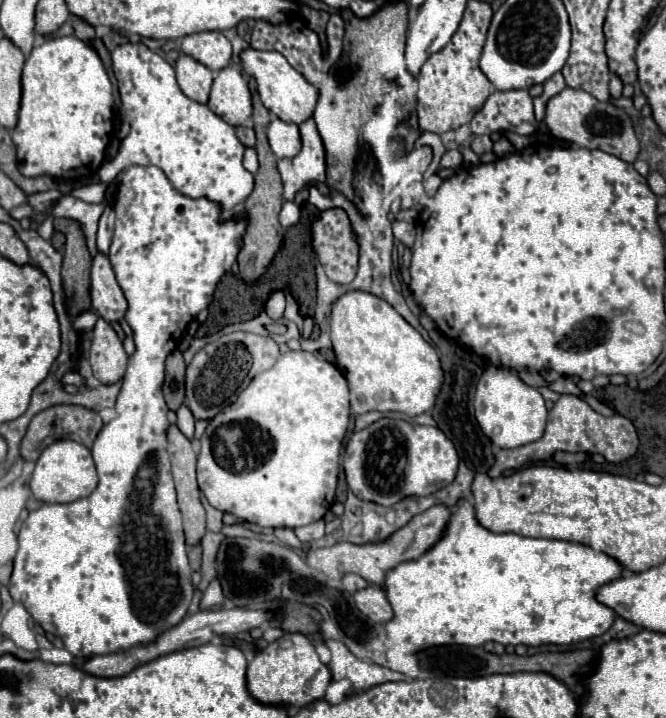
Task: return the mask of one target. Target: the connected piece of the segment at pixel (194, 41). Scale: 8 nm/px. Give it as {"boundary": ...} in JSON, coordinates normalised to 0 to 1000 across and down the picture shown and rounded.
{"boundary":[[[297,45],[273,53],[270,70],[315,97],[333,97],[348,81],[345,56],[333,45]]]}

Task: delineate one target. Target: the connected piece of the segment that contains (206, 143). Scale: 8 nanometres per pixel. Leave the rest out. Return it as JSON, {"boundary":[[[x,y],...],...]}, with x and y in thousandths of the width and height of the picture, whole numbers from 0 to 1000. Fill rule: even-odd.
{"boundary":[[[180,61],[168,72],[168,95],[177,111],[177,128],[195,170],[195,187],[183,195],[168,226],[150,231],[150,256],[132,256],[107,266],[126,281],[153,281],[156,262],[177,240],[192,231],[237,231],[249,240],[261,262],[285,276],[315,276],[333,287],[333,304],[345,304],[378,262],[381,242],[363,231],[366,203],[354,189],[354,178],[324,162],[309,145],[297,145],[276,134],[264,114],[261,95],[216,61]]]}

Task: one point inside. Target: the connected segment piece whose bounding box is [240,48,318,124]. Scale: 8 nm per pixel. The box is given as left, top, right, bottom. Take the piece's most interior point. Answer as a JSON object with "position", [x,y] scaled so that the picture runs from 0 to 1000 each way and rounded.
{"position":[429,130]}

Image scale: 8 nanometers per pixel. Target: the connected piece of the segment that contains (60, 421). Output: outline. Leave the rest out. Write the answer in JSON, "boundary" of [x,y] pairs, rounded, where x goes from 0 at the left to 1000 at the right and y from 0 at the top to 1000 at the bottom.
{"boundary":[[[87,563],[87,565],[78,565],[78,568],[69,568],[63,571],[60,577],[54,577],[42,593],[42,602],[30,618],[30,632],[36,641],[54,641],[60,635],[60,630],[75,621],[78,616],[90,613],[90,610],[105,610],[105,613],[114,613],[120,618],[126,618],[129,624],[138,621],[141,610],[147,607],[153,596],[153,582],[147,579],[147,574],[141,571],[132,571],[126,565],[111,565],[111,563]]]}

